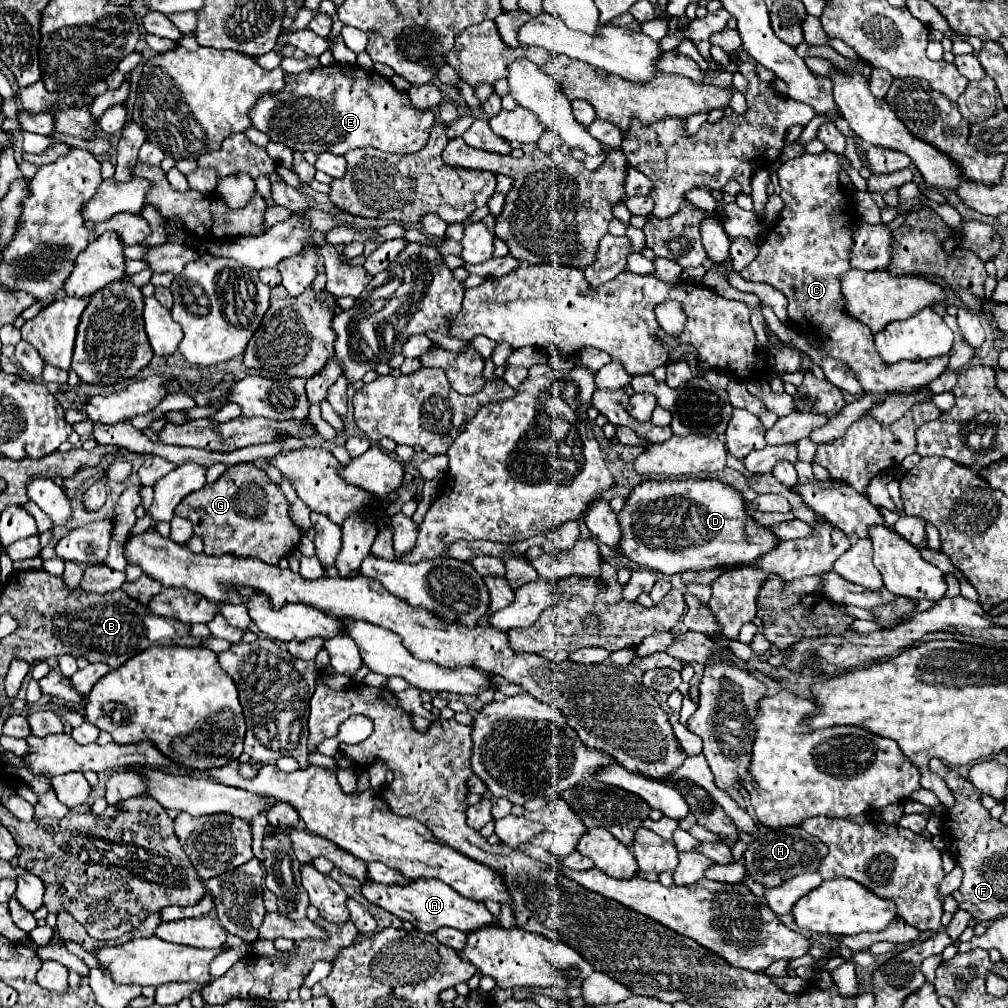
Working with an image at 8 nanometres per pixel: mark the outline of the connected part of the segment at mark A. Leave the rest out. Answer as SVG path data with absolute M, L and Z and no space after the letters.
M422 878L422 880L412 880L408 886L388 886L388 884L370 882L370 884L362 886L362 894L366 896L368 902L388 910L390 914L398 916L400 920L412 922L418 930L424 930L424 932L436 932L442 926L450 926L450 928L470 934L478 928L500 924L498 918L488 912L484 902L466 900L464 896L460 896L456 890L442 884L440 880L424 880Z

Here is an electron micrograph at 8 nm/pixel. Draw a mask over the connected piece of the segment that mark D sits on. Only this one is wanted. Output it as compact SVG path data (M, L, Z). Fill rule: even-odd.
M644 480L626 498L618 514L622 540L618 552L628 560L672 576L686 570L710 570L734 564L748 564L762 558L778 544L778 538L766 528L756 524L744 508L742 494L720 480Z

